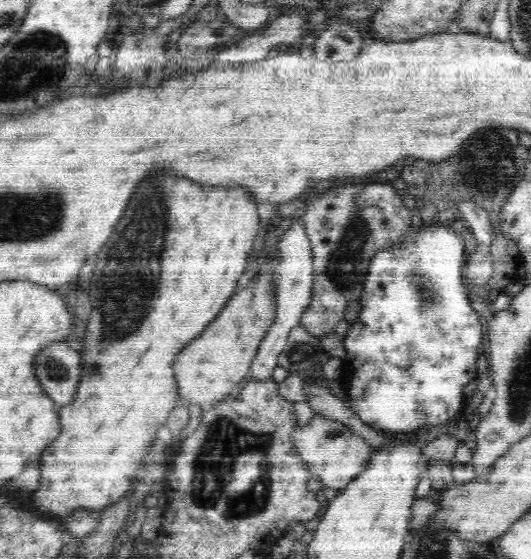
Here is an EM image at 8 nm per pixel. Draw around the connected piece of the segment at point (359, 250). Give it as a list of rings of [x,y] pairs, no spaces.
[[[389,182],[348,184],[332,187],[326,185],[321,190],[321,196],[309,202],[300,221],[306,226],[307,237],[312,246],[312,265],[314,268],[314,283],[311,289],[310,305],[305,309],[300,319],[300,325],[310,332],[310,335],[320,339],[322,335],[330,335],[334,327],[344,319],[344,311],[350,301],[362,299],[362,289],[366,281],[366,271],[378,251],[384,251],[398,243],[398,237],[412,228],[412,213],[408,205],[400,199],[396,189]]]

